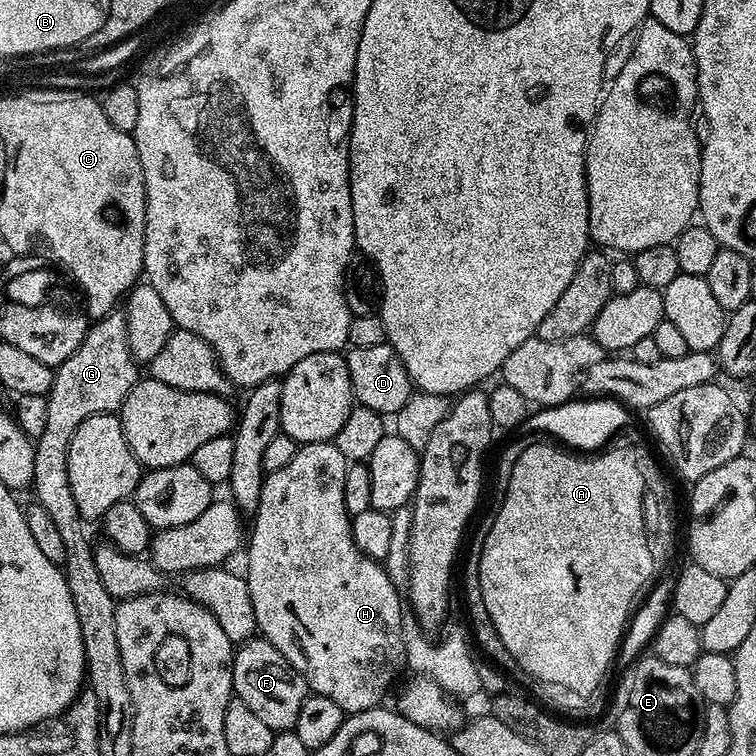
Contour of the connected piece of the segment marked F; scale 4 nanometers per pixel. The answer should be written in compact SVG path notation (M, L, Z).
M251 638L235 649L232 658L232 691L235 699L246 702L261 722L270 726L272 733L295 729L298 710L310 694L302 674L286 662L286 658L272 643L263 638Z

